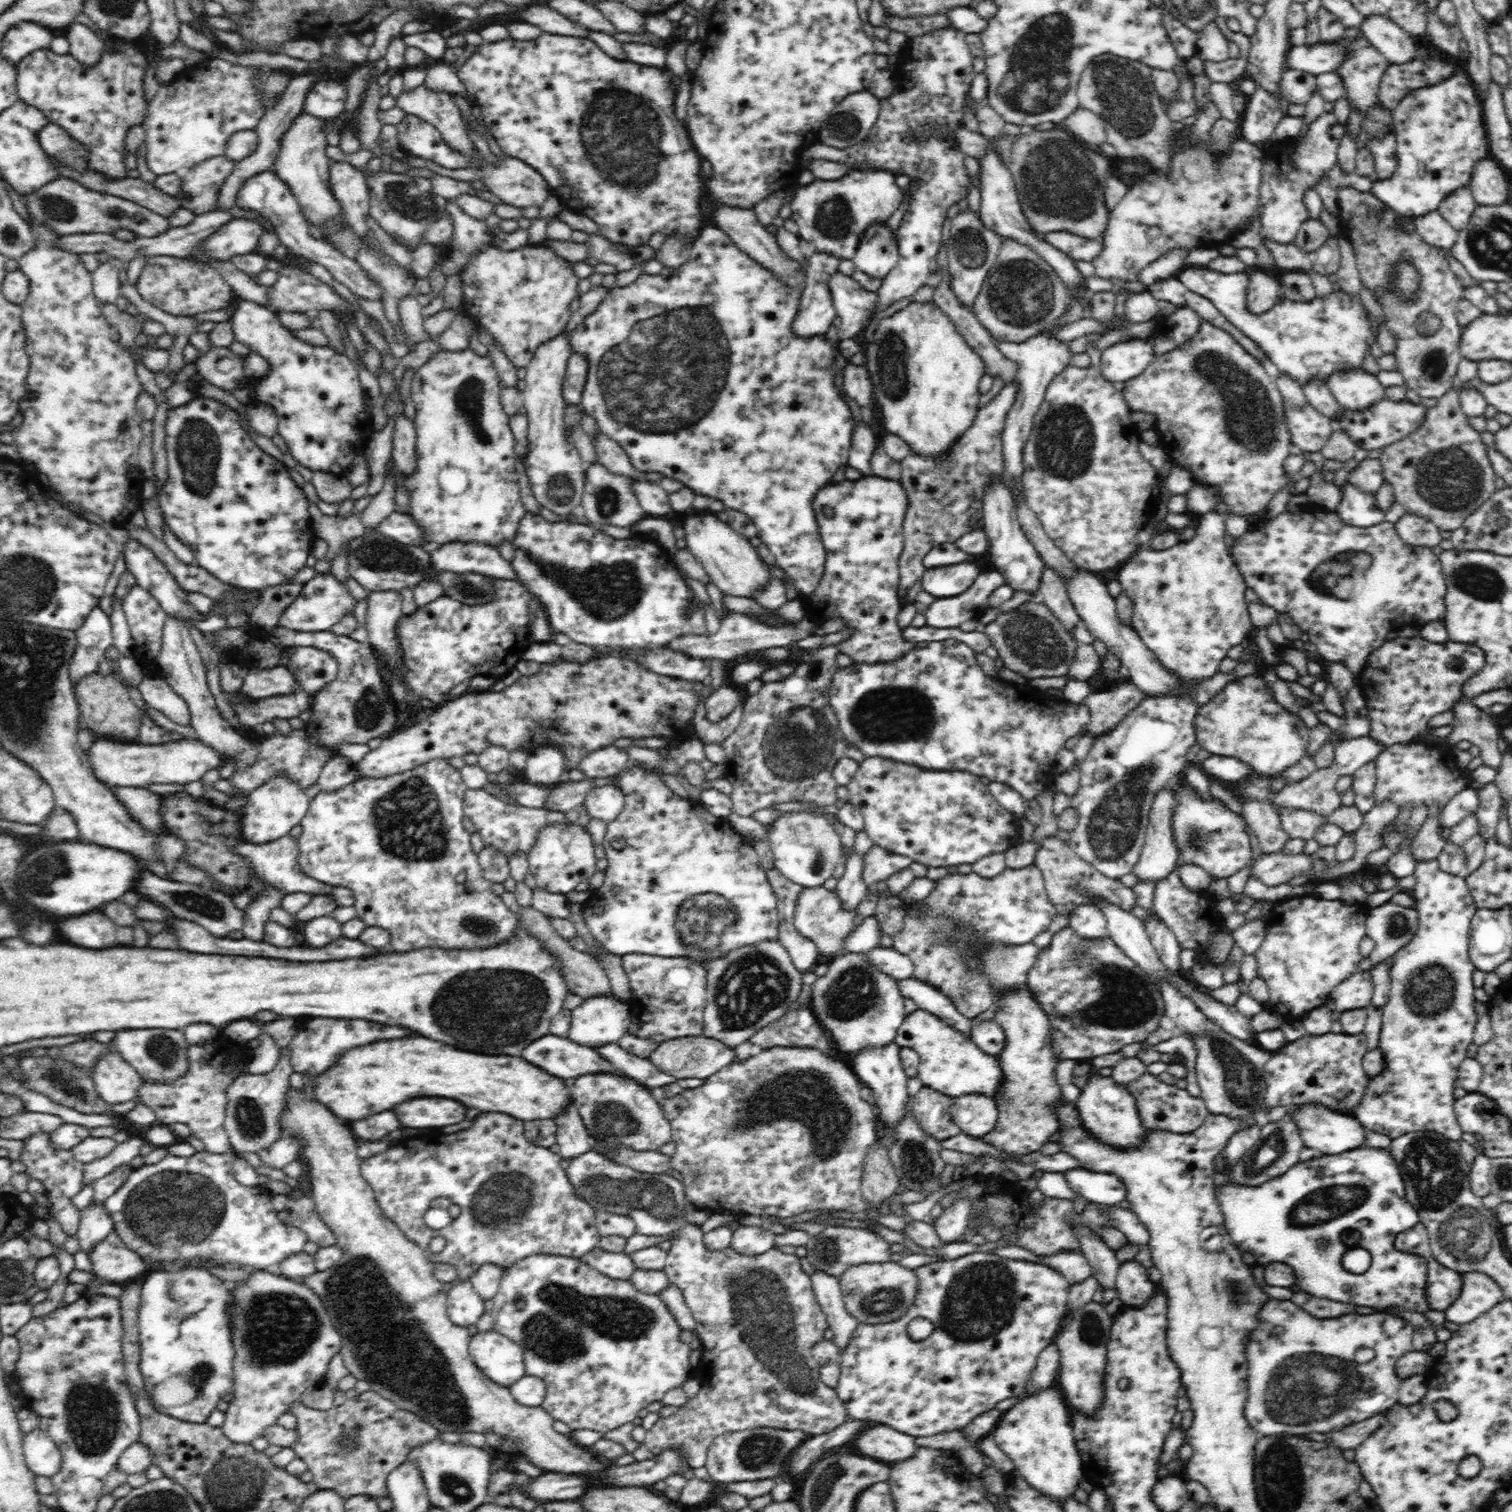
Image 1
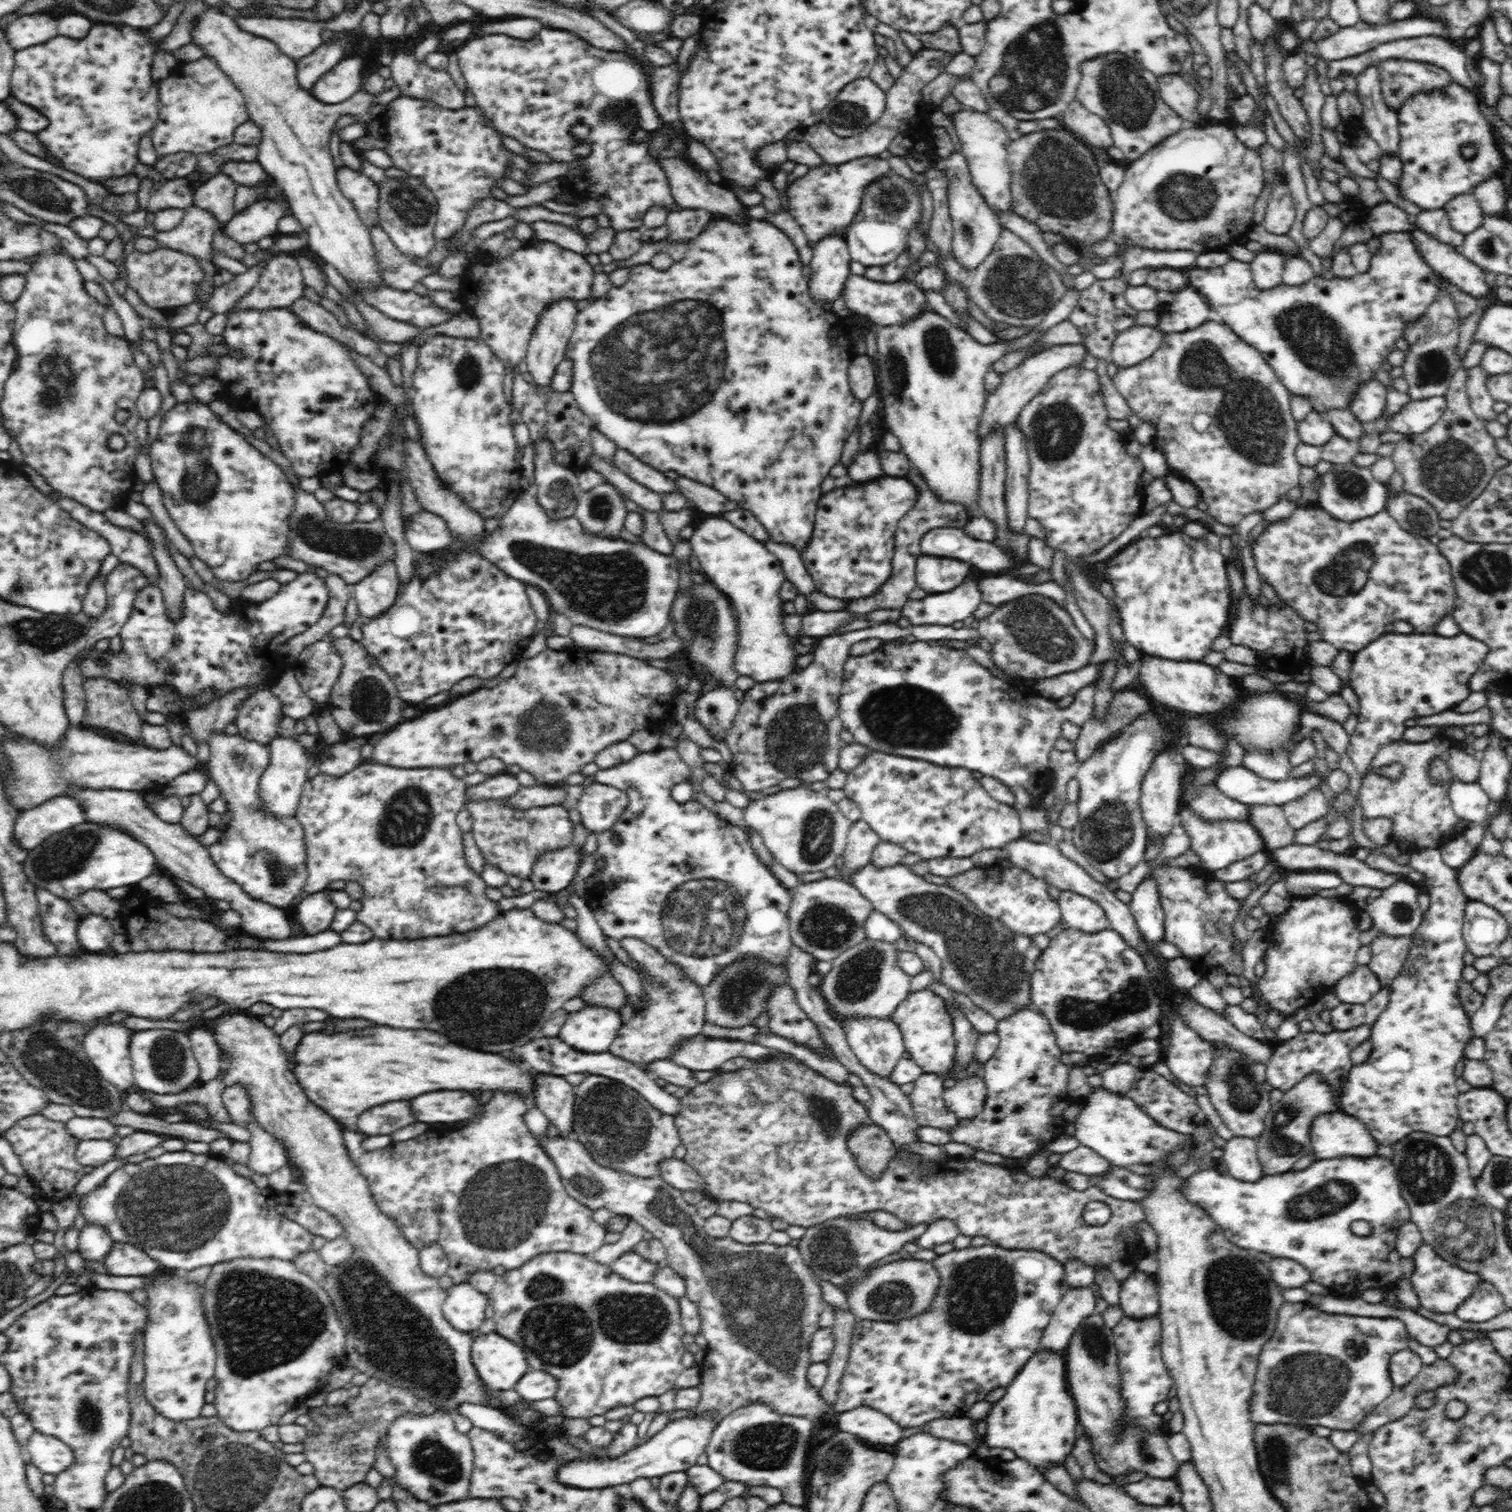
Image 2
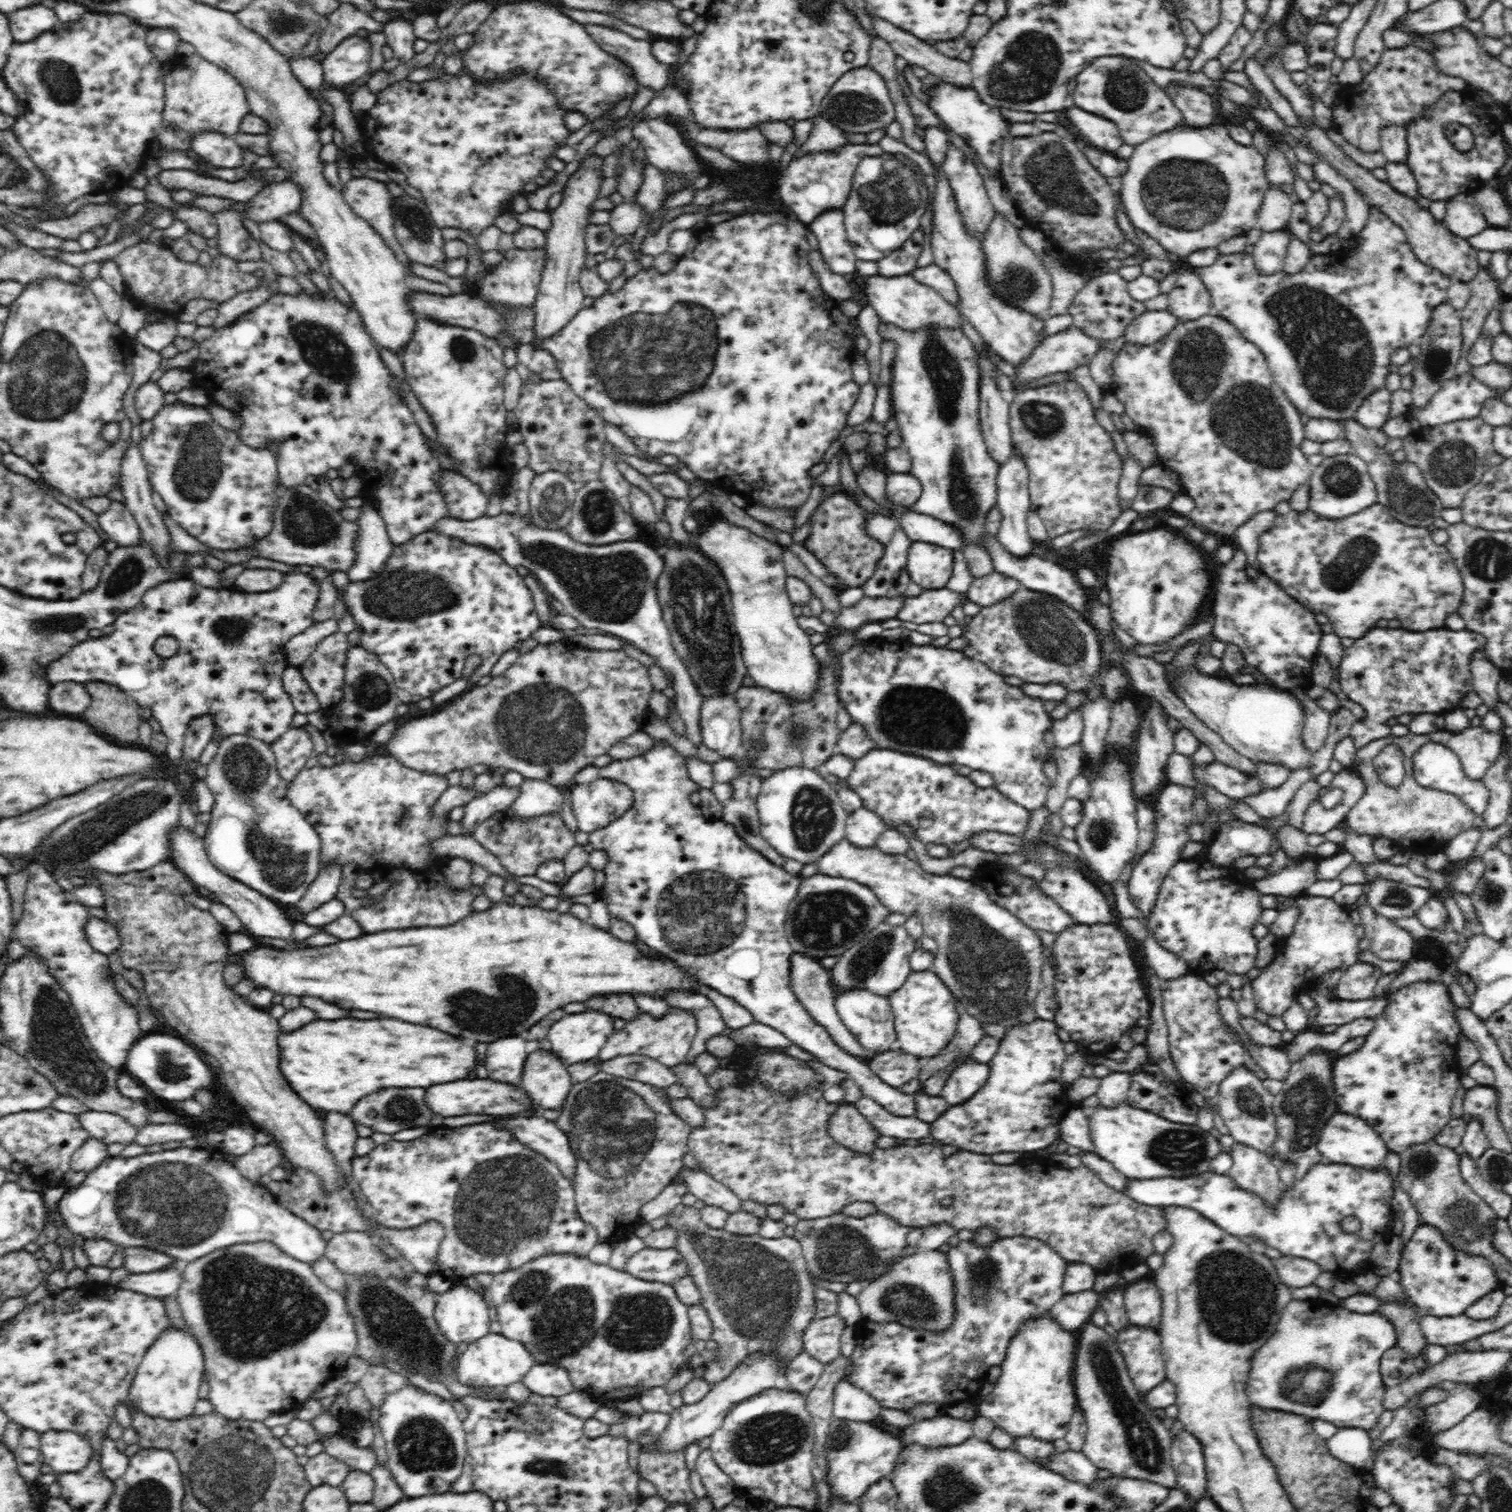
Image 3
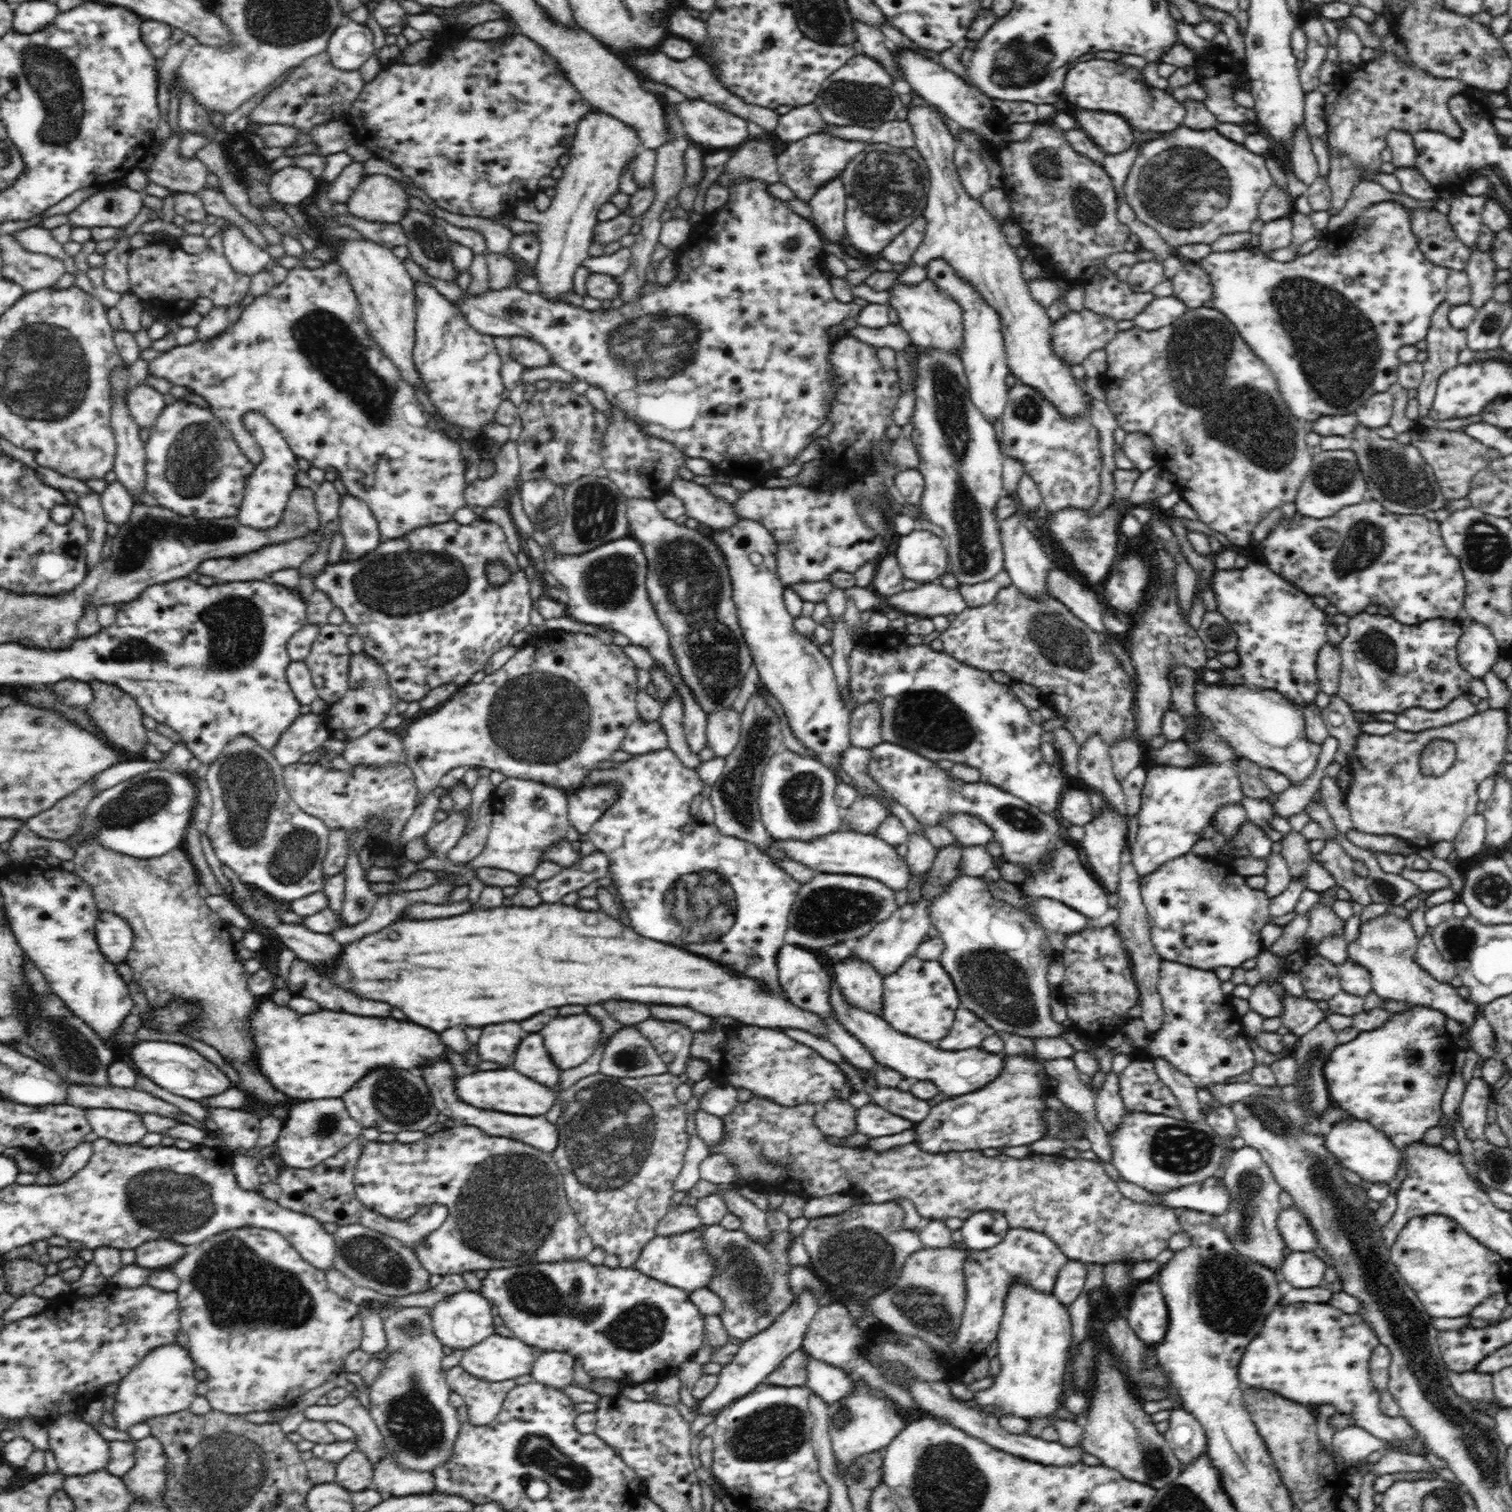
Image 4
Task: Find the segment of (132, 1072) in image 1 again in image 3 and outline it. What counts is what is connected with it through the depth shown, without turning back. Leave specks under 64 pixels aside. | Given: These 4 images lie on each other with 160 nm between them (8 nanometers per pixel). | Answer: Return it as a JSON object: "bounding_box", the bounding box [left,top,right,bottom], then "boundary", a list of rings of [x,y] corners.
{"bounding_box":[13,862,142,1072],"boundary":[[[31,862],[30,880],[24,893],[23,913],[13,928],[14,938],[28,950],[38,953],[50,966],[50,974],[70,994],[70,1000],[80,1016],[86,1038],[93,1051],[108,1066],[126,1072],[127,1054],[142,1034],[138,1028],[136,1008],[118,996],[112,982],[108,982],[108,956],[96,954],[85,935],[88,911],[78,902],[74,893],[64,891],[43,865]]]}

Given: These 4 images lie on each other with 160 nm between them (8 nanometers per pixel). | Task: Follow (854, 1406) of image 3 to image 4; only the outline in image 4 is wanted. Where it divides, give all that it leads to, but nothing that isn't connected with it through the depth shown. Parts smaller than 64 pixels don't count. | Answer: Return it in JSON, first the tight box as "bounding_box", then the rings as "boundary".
{"bounding_box":[806,1356,854,1405],"boundary":[[[809,1356],[806,1369],[808,1369],[806,1386],[829,1405],[840,1402],[848,1394],[852,1394],[854,1380],[844,1369],[832,1367],[812,1356]]]}

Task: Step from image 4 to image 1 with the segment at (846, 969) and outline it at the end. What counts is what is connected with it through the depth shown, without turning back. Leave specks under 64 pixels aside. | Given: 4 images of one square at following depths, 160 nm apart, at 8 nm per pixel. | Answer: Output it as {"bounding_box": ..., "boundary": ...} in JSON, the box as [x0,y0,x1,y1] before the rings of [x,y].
{"bounding_box":[852,1042,911,1127],"boundary":[[[890,1042],[888,1046],[874,1046],[874,1048],[864,1048],[860,1050],[852,1060],[852,1069],[863,1085],[873,1091],[875,1099],[875,1111],[879,1127],[894,1127],[902,1123],[907,1116],[908,1105],[911,1096],[908,1095],[908,1078],[903,1069],[901,1058],[899,1057],[901,1046],[895,1042]]]}

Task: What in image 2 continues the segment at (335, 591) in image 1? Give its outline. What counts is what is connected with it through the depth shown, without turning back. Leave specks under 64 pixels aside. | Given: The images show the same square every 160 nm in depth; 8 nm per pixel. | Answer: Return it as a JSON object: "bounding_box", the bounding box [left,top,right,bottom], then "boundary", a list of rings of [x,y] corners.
{"bounding_box":[81,572,330,745],"boundary":[[[314,572],[300,573],[295,580],[281,585],[280,590],[271,600],[254,604],[234,604],[232,610],[226,613],[219,612],[214,607],[214,602],[208,594],[188,586],[184,592],[184,615],[180,621],[170,621],[168,610],[164,603],[164,596],[157,585],[146,585],[139,590],[136,596],[132,614],[128,621],[122,626],[119,638],[122,642],[122,651],[111,652],[92,650],[86,658],[81,661],[81,672],[85,679],[106,678],[121,686],[134,682],[149,690],[150,687],[162,685],[170,687],[182,697],[198,696],[206,688],[212,688],[214,696],[212,699],[221,697],[228,691],[237,688],[252,687],[254,692],[248,694],[248,698],[240,704],[235,718],[233,719],[243,738],[254,740],[258,743],[269,745],[269,743],[279,737],[278,723],[282,720],[282,703],[271,691],[272,686],[278,678],[272,675],[272,659],[278,650],[278,646],[286,644],[298,634],[303,634],[318,623],[324,615],[326,606],[330,599],[330,591],[326,587],[326,581]]]}

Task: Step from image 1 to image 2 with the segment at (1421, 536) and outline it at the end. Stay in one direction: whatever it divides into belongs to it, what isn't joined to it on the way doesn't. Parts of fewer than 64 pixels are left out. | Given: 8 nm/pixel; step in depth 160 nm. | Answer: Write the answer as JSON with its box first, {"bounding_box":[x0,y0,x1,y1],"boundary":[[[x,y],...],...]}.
{"bounding_box":[1384,482,1441,539],"boundary":[[[1389,482],[1384,484],[1387,488],[1386,511],[1406,532],[1428,539],[1438,534],[1441,518],[1427,500],[1405,490],[1399,495],[1389,497],[1388,485]]]}

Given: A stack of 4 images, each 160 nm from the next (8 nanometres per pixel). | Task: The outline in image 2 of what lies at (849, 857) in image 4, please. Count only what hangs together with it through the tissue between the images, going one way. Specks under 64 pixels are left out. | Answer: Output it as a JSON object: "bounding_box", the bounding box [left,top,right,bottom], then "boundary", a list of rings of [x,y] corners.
{"bounding_box":[849,862,1042,1020],"boundary":[[[868,862],[864,868],[851,874],[849,880],[873,904],[874,910],[899,924],[908,938],[932,948],[941,961],[941,983],[950,990],[966,995],[972,1003],[996,1020],[1007,1019],[1014,1012],[1030,1007],[1031,976],[1036,971],[1036,961],[1042,951],[1031,937],[1016,934],[999,920],[986,916],[967,896],[956,889],[947,885],[929,884],[924,877],[917,876],[911,867],[900,863],[896,866],[876,868]]]}

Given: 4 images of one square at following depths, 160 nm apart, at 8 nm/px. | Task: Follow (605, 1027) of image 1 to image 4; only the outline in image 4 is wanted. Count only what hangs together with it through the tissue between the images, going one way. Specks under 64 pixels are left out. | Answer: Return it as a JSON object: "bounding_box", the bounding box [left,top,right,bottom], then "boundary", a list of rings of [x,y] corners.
{"bounding_box":[542,1014,600,1071],"boundary":[[[588,1014],[554,1018],[542,1030],[548,1055],[563,1071],[586,1062],[600,1044],[600,1034],[600,1022]]]}

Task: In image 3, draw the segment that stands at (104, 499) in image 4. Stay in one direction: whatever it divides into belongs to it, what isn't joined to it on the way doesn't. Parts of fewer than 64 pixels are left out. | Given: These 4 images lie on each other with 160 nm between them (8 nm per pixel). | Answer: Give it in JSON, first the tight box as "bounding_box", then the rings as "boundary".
{"bounding_box":[97,501,140,546],"boundary":[[[111,501],[110,508],[98,514],[97,520],[117,546],[136,546],[140,542],[140,527],[124,503]]]}

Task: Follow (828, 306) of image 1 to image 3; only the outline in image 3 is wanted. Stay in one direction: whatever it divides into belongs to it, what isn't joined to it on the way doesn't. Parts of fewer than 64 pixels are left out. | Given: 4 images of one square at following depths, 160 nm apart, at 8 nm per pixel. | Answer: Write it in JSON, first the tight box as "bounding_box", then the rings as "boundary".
{"bounding_box":[808,208,857,276],"boundary":[[[842,208],[820,212],[808,228],[815,234],[819,242],[818,251],[830,272],[842,276],[856,273],[857,259],[848,240]]]}

